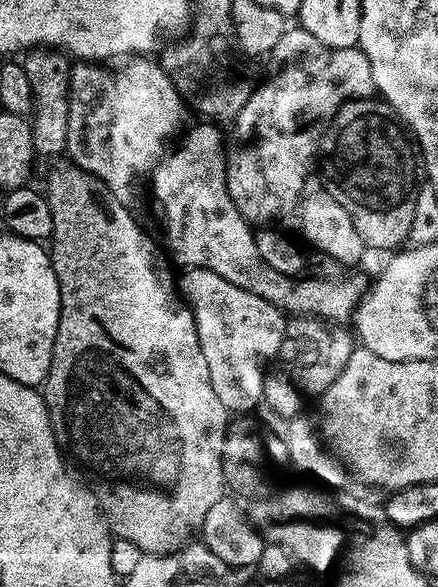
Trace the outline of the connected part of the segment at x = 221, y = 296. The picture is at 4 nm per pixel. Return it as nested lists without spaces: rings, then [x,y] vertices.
[[[188,267],[183,270],[184,274],[179,274],[178,288],[184,298],[187,301],[190,308],[192,308],[192,314],[196,320],[196,326],[198,327],[198,339],[202,343],[202,353],[206,355],[206,363],[210,363],[210,383],[214,383],[214,392],[217,393],[218,399],[222,399],[224,406],[228,408],[229,414],[232,415],[248,415],[252,408],[256,404],[261,404],[264,401],[264,382],[266,380],[266,370],[269,368],[268,361],[272,361],[275,357],[281,356],[280,348],[284,342],[284,327],[286,324],[285,314],[277,305],[272,305],[266,299],[262,299],[258,295],[254,295],[250,291],[246,291],[242,287],[236,287],[234,283],[230,283],[210,269],[200,269]]]

